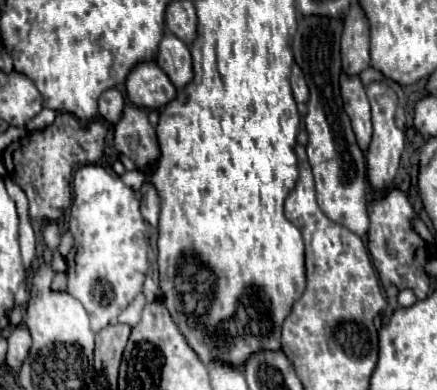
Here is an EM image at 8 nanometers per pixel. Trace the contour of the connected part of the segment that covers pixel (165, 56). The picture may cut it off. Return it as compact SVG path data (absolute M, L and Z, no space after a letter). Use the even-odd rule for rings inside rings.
M166 33L164 39L160 41L156 63L158 67L162 67L162 71L166 71L166 75L170 77L170 81L178 91L184 89L194 77L190 49L184 41L180 41L172 33Z

